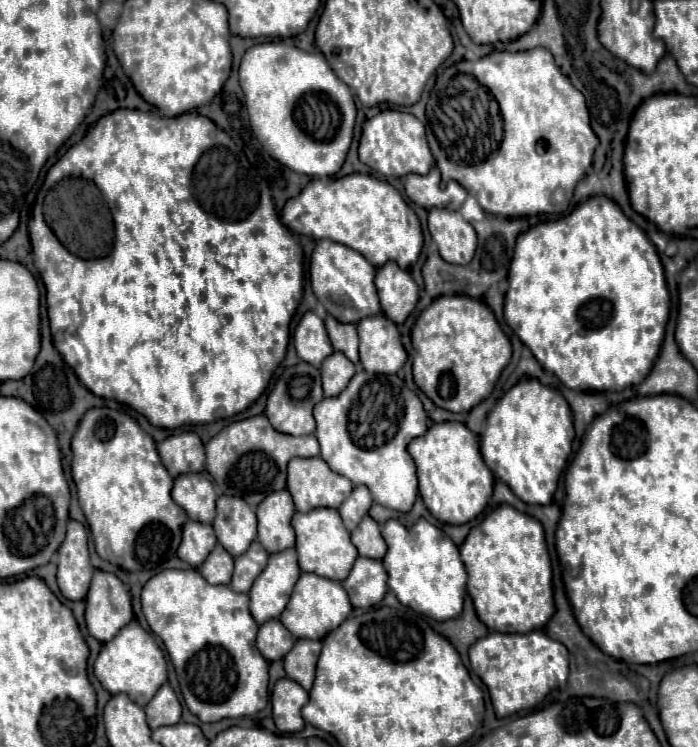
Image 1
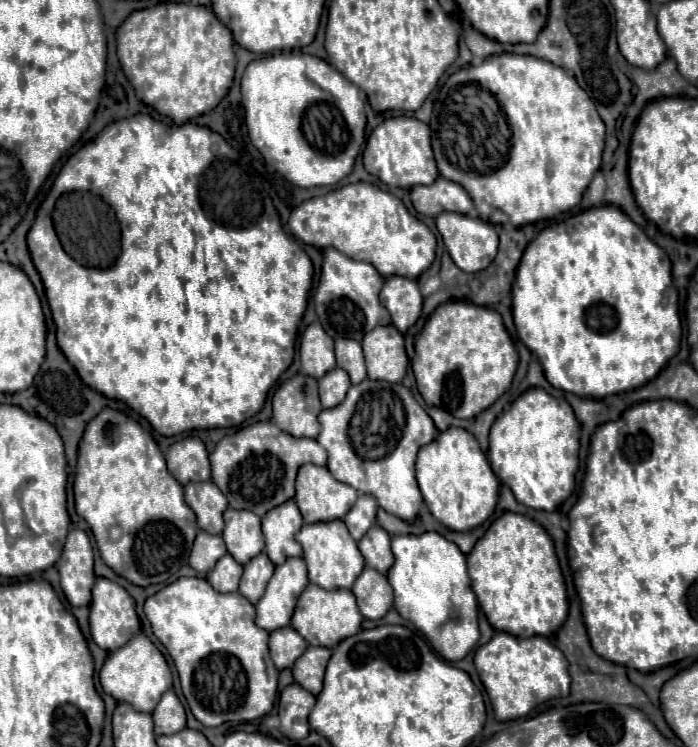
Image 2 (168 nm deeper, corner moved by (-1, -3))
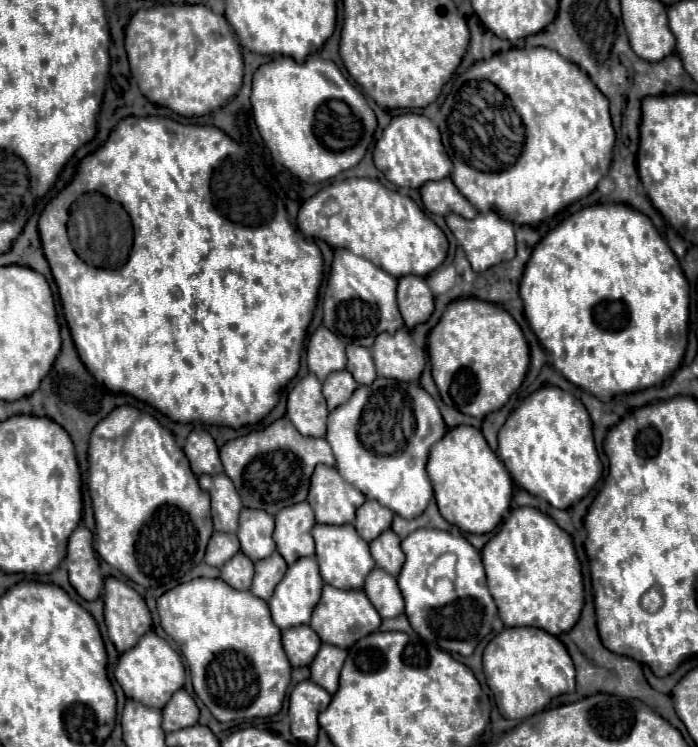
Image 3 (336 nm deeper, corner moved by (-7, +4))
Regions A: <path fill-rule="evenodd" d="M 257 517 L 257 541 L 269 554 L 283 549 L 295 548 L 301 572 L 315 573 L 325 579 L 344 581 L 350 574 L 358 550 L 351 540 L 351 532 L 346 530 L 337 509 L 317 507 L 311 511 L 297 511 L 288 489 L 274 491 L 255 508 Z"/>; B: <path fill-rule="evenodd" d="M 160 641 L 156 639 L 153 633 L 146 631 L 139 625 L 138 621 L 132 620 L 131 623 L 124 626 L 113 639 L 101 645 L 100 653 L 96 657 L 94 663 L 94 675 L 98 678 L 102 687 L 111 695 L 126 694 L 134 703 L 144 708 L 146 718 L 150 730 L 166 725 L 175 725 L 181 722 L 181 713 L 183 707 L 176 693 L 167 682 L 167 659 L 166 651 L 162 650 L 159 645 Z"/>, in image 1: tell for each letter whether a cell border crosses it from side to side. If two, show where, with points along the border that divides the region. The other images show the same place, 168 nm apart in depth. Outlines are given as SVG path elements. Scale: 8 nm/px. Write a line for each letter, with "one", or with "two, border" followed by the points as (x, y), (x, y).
A: two, border (296, 509), (290, 520), (290, 526), (294, 533), (295, 547)
B: two, border (166, 682), (153, 695), (142, 707)

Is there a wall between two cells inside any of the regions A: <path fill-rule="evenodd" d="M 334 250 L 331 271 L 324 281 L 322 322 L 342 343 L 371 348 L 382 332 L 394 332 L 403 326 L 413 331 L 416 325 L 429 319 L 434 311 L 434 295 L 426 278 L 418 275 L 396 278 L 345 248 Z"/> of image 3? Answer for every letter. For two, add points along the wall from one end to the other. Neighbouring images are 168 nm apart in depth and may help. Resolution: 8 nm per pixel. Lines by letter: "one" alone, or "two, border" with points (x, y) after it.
A: two, border (398, 278), (395, 299), (404, 325)

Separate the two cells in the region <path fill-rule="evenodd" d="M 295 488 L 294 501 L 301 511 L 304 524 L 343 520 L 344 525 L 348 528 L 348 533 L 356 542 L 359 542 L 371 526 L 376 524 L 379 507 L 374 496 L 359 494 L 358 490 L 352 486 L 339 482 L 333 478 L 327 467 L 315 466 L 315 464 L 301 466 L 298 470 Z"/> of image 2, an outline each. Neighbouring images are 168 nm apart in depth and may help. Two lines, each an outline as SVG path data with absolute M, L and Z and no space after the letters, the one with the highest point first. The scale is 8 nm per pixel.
M315 464L301 466L298 470L295 488L294 501L301 511L304 524L342 520L349 509L354 506L359 495L358 490L355 490L352 486L333 478L327 467L315 466Z
M360 493L354 506L343 517L342 520L348 528L348 533L356 542L359 542L371 526L376 524L378 509L374 496Z

